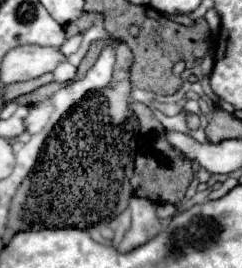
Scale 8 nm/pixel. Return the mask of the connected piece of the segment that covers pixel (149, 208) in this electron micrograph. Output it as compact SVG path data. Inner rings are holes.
M133 196L129 202L129 208L131 208L131 228L127 230L121 244L117 246L119 252L131 252L133 248L145 244L147 240L151 240L163 230L155 214L155 202Z

